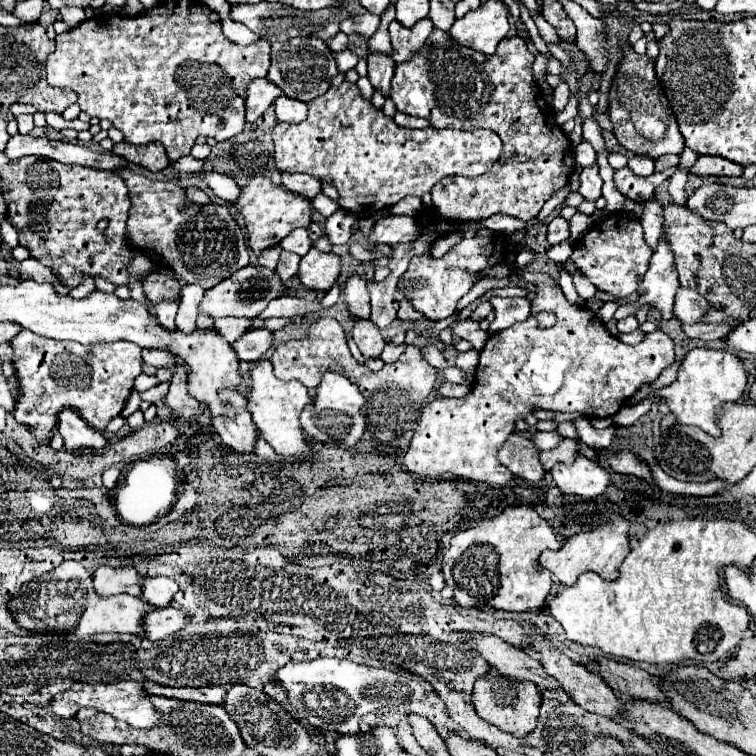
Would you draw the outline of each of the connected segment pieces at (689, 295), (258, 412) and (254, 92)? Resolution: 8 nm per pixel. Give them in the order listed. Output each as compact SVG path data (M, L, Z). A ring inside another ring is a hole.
M691 288L677 290L673 312L683 324L701 322L701 318L705 318L705 310L709 310L709 302L705 302L705 298L697 290Z
M259 360L255 362L251 376L251 390L249 390L249 410L253 414L253 422L257 424L257 430L263 434L263 438L273 446L273 450L283 456L283 460L295 460L295 456L309 454L309 442L305 440L303 428L299 424L299 412L305 404L311 402L311 396L307 396L307 388L299 380L279 380L273 372L271 360Z
M257 78L249 82L247 100L245 100L247 122L255 122L273 104L277 96L281 96L281 88L273 86L273 82L269 82L267 78Z

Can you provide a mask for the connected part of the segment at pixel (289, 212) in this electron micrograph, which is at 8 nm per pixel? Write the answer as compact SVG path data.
M255 176L249 180L237 180L237 184L241 186L243 192L241 192L241 198L235 202L235 206L241 210L241 214L245 218L249 246L255 256L259 256L261 250L265 250L265 248L279 244L293 228L309 226L311 210L313 210L309 198L291 194L291 192L283 190L281 186L273 186L273 182L263 176Z

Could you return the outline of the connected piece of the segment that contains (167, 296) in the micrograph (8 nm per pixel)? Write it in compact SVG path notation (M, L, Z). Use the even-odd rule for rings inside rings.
M149 272L141 280L141 286L151 304L159 304L163 300L177 300L181 294L179 282L161 272Z

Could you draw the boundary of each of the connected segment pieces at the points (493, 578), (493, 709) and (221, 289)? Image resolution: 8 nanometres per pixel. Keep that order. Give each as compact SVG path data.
M507 506L499 516L457 532L443 556L441 570L445 584L453 588L453 598L461 606L487 604L511 612L537 610L543 608L551 590L551 574L539 564L539 556L545 548L561 548L553 526L537 516L531 506Z
M491 670L487 676L481 676L475 682L471 700L473 700L475 712L485 722L495 724L499 730L521 738L521 736L525 736L527 730L531 732L535 728L535 722L539 716L539 706L541 706L541 692L531 682L517 682L513 678L505 678L505 676L497 674L495 670Z
M245 266L233 276L225 278L225 282L219 282L217 286L209 288L205 292L205 298L201 300L199 310L219 318L219 316L245 316L245 318L255 318L265 310L265 304L271 302L273 298L279 298L287 294L289 288L281 282L279 274L271 268L261 268L261 266Z

